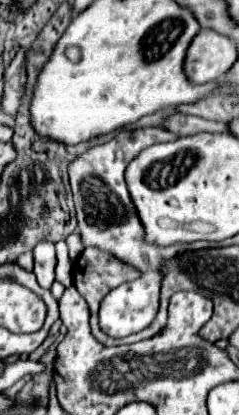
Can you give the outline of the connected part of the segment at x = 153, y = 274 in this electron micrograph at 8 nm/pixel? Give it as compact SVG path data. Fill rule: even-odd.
M144 127L144 129L128 129L120 131L112 141L92 147L82 157L78 157L70 165L70 185L74 193L76 203L76 215L78 215L78 231L84 247L96 247L104 253L110 253L118 257L120 261L126 261L134 269L140 271L140 279L118 285L118 289L112 289L100 305L100 329L110 337L126 337L132 333L138 333L152 325L160 305L160 287L162 273L164 273L164 259L176 257L180 251L192 251L190 245L178 245L168 249L158 249L152 245L142 243L142 225L136 215L136 209L132 205L132 199L128 195L126 183L124 183L124 169L126 165L146 147L154 143L174 141L178 135L164 129L164 127Z

